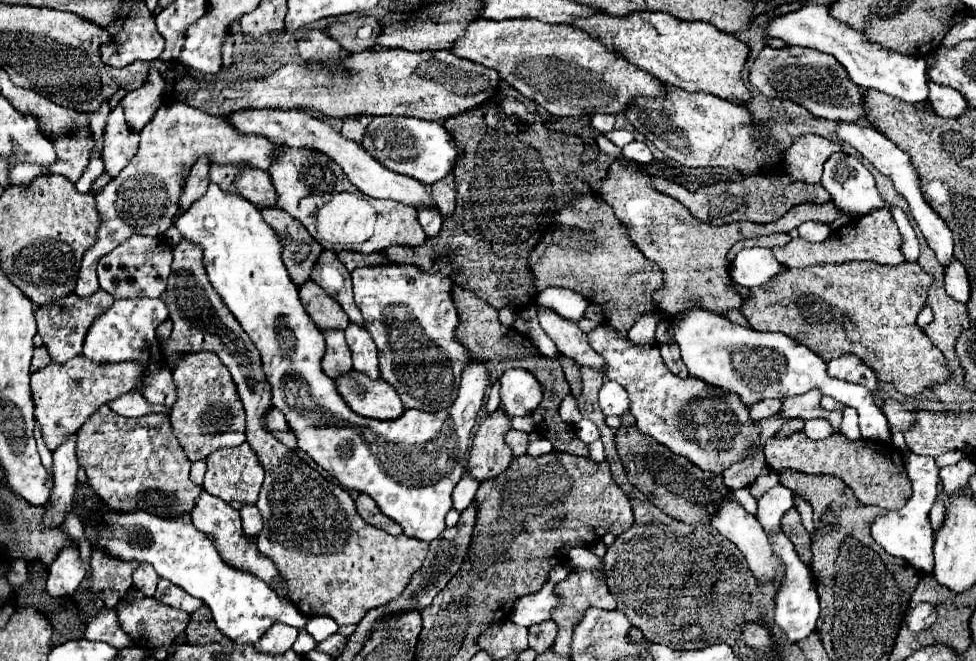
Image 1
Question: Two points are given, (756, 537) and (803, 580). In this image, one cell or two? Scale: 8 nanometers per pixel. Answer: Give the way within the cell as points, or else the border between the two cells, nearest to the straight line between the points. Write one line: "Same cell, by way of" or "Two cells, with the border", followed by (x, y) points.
Two cells, with the border (769, 535), (772, 548), (785, 564), (785, 578), (776, 586)

